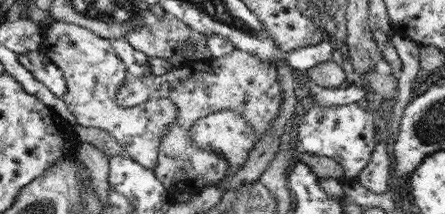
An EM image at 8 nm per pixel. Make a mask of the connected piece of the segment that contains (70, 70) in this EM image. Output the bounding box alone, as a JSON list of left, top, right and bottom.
[40,20,178,172]

